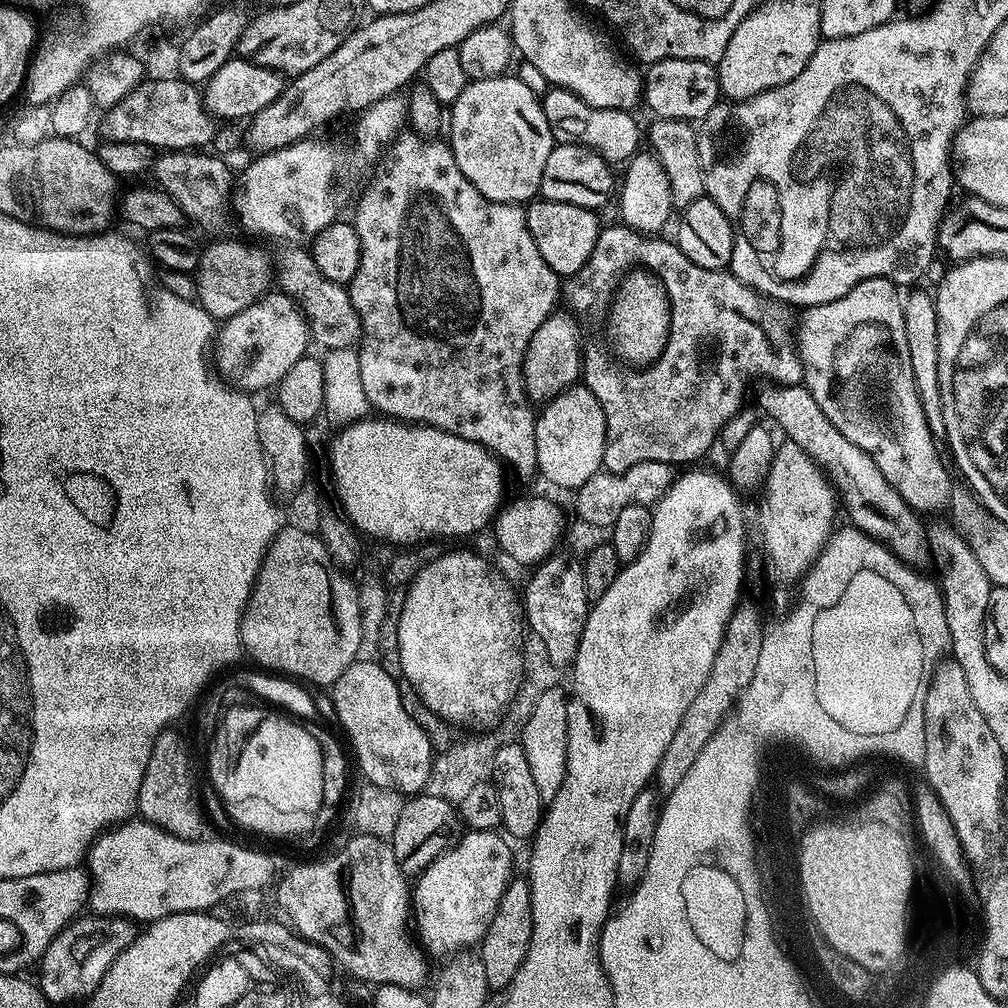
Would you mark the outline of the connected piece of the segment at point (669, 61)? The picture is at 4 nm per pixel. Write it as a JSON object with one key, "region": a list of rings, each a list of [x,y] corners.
{"region":[[[666,58],[662,62],[654,62],[647,65],[642,76],[642,100],[645,105],[648,103],[649,110],[653,112],[651,115],[661,120],[702,122],[722,100],[717,69],[711,64],[690,58]]]}

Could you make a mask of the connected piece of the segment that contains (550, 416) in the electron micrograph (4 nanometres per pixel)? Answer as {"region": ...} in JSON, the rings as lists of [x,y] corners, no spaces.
{"region":[[[573,386],[559,392],[553,400],[547,401],[536,417],[536,468],[556,488],[575,490],[582,487],[596,472],[604,468],[604,447],[606,446],[606,418],[602,406],[594,394],[583,386]]]}

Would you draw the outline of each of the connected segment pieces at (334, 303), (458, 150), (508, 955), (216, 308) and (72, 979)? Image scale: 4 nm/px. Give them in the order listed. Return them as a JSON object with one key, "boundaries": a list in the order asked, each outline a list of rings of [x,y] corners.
{"boundaries":[[[[304,254],[299,260],[292,256],[288,260],[288,268],[279,269],[278,288],[292,297],[300,305],[301,311],[308,319],[308,330],[313,341],[316,340],[327,351],[355,349],[361,343],[364,328],[360,324],[358,310],[354,310],[354,302],[350,302],[350,294],[345,285],[334,282],[318,270],[314,258]]],[[[515,74],[473,80],[450,105],[450,112],[452,118],[450,114],[450,123],[446,132],[447,135],[452,135],[450,147],[458,162],[458,170],[466,174],[468,181],[487,200],[518,205],[531,201],[540,191],[542,170],[546,170],[546,158],[550,158],[550,150],[554,147],[544,106],[537,92],[525,86]]],[[[513,878],[509,880],[506,890],[498,902],[498,910],[494,910],[494,918],[490,918],[490,926],[478,945],[478,959],[482,962],[482,967],[486,969],[486,982],[489,989],[499,990],[506,987],[514,978],[514,974],[518,974],[518,970],[530,950],[531,933],[532,891],[527,879]]],[[[216,240],[209,248],[207,245],[201,251],[200,264],[196,267],[194,277],[200,294],[198,301],[200,307],[206,309],[213,320],[223,322],[268,295],[274,284],[274,268],[272,272],[271,258],[252,244],[243,244],[240,240]]],[[[77,918],[72,923],[67,924],[52,939],[50,946],[46,946],[43,956],[38,961],[38,969],[40,968],[38,983],[49,1005],[72,1004],[75,1000],[80,1000],[80,1002],[87,1001],[88,997],[94,994],[94,990],[98,990],[102,978],[106,978],[106,970],[110,970],[110,966],[116,961],[118,954],[122,954],[122,950],[130,947],[138,935],[137,925],[132,922],[100,922],[104,924],[95,924],[92,920],[84,919]]]]}

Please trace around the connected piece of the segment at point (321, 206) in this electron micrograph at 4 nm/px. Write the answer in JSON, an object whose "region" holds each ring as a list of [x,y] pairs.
{"region":[[[400,94],[394,96],[387,96],[386,99],[380,99],[372,107],[368,107],[364,113],[361,113],[357,117],[356,124],[356,144],[342,144],[334,140],[316,140],[320,138],[309,138],[307,140],[300,140],[298,143],[292,143],[288,147],[284,147],[278,151],[261,153],[256,160],[250,163],[246,170],[243,172],[241,178],[239,175],[238,183],[232,198],[232,207],[236,212],[239,224],[248,232],[252,234],[260,234],[262,236],[268,236],[270,238],[276,238],[278,240],[284,240],[292,244],[304,244],[304,246],[309,245],[313,240],[315,240],[318,233],[326,228],[326,226],[335,223],[339,219],[339,212],[348,202],[351,194],[352,188],[354,186],[353,178],[357,176],[358,170],[364,169],[368,163],[374,163],[380,156],[382,148],[387,149],[390,145],[393,145],[399,136],[405,131],[408,122],[408,100]]]}

